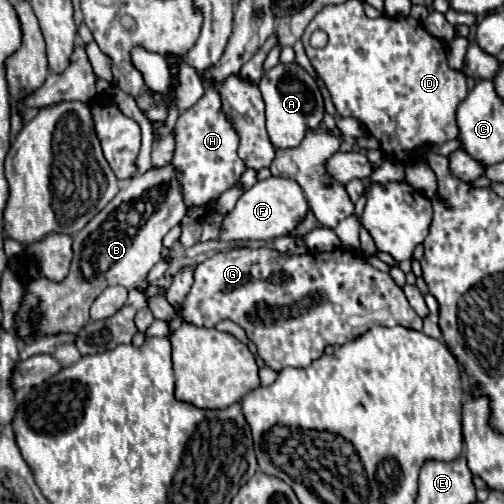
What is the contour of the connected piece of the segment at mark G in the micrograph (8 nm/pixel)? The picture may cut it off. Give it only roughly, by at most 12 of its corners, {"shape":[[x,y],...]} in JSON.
{"shape":[[233,248],[179,314],[275,372],[371,324],[423,328],[363,254]]}

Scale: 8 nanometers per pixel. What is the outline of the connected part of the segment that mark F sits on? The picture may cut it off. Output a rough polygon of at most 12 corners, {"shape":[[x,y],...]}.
{"shape":[[289,178],[255,182],[223,216],[219,240],[269,240],[307,214]]}

